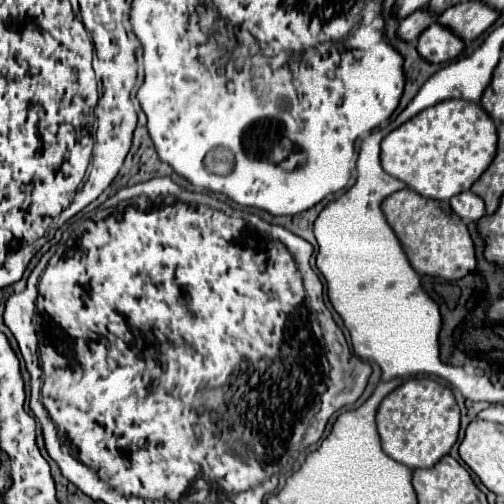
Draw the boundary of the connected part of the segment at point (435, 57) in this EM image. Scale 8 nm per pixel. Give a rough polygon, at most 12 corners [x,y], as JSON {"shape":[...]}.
{"shape":[[435,23],[417,41],[431,63],[455,59],[465,49],[449,27]]}

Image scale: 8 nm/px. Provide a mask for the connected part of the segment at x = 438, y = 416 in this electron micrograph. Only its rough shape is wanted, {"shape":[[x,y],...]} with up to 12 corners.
{"shape":[[409,379],[377,411],[383,451],[433,467],[459,437],[449,387]]}

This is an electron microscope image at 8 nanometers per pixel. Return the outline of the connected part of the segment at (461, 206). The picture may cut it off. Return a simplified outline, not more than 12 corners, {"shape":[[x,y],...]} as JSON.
{"shape":[[471,191],[455,195],[451,209],[467,221],[485,217],[485,201]]}

